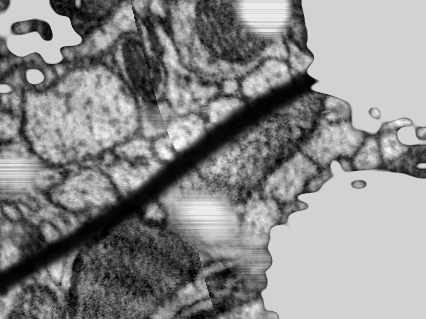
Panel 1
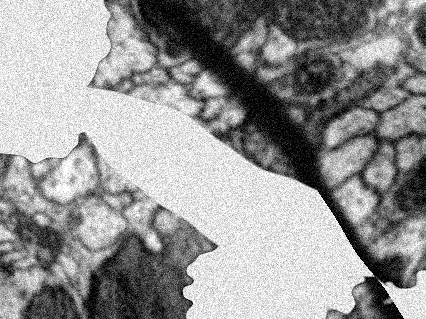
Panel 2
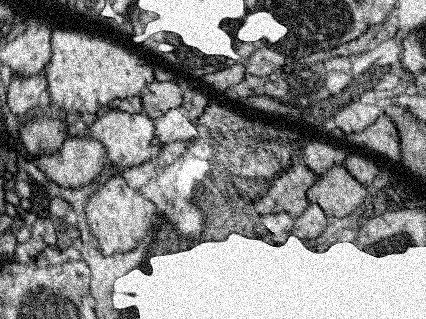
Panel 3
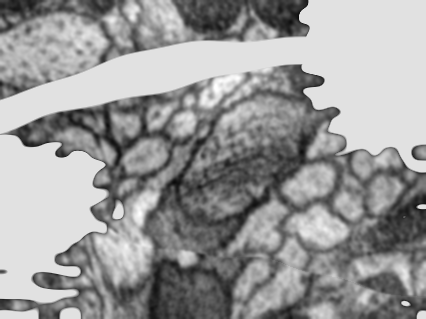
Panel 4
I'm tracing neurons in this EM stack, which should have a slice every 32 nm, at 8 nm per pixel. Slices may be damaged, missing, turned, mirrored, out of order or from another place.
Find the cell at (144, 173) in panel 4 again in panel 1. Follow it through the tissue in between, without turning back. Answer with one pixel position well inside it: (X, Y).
(185, 136)

